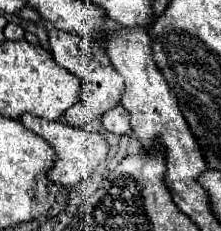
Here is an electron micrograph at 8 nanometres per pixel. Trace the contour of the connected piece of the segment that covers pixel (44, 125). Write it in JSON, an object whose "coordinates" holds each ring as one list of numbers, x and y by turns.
{"coordinates":[[22,114,20,116,20,122,32,130,34,134,46,138,46,142,54,148,56,152,56,162,54,162,54,168,48,172,48,178,54,182,54,184,60,184,60,186,66,186,66,188,72,188,76,186,82,178,88,178,94,168,106,158,108,154,108,142,104,140,102,134,98,132,90,132,86,128,78,128,78,126,68,126,60,120,56,122,48,122,44,118,38,118,34,114]]}

